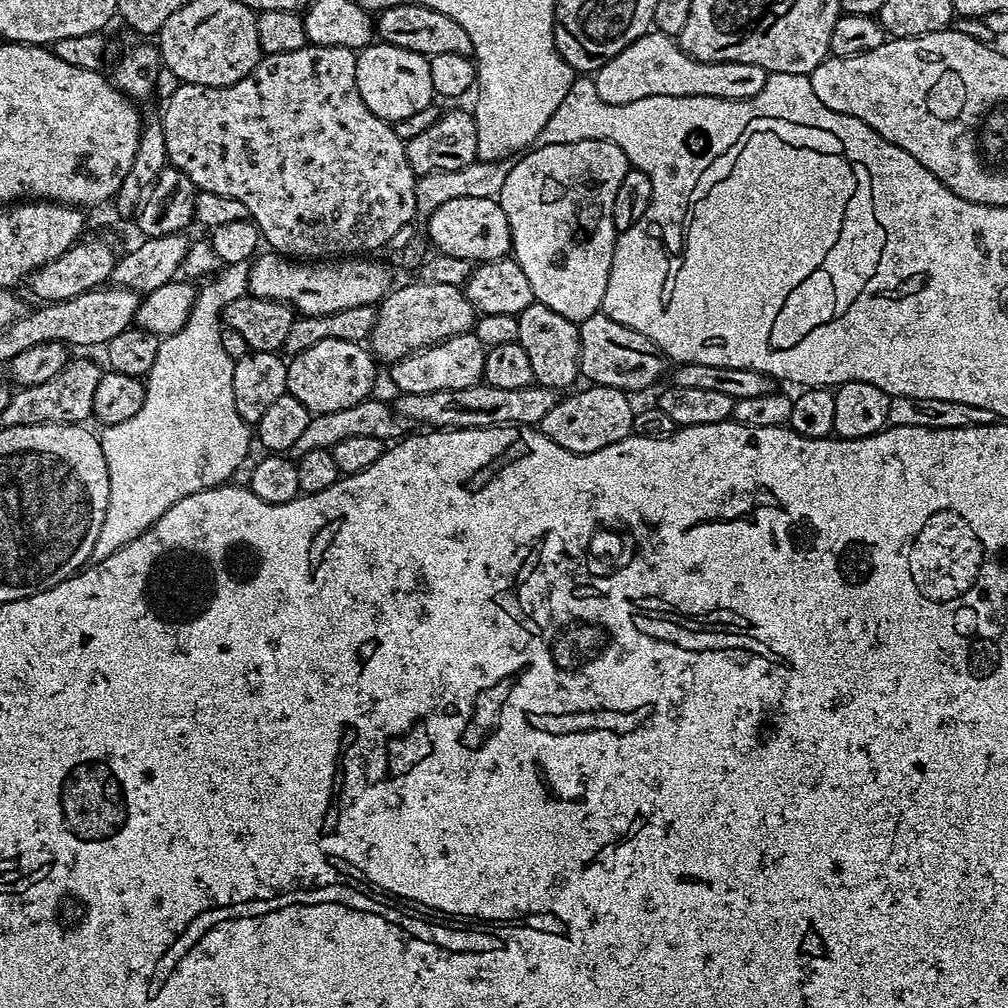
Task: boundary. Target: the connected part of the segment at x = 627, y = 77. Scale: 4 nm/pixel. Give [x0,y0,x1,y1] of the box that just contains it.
[594,30,769,104]

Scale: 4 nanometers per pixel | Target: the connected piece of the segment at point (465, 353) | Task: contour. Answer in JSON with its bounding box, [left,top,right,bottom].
[392,331,486,394]

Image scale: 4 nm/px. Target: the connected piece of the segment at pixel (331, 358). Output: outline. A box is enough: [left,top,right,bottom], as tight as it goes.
[287,340,377,416]

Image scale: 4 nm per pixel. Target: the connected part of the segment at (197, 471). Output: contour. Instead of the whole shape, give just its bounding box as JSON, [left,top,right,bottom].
[91,264,254,564]

